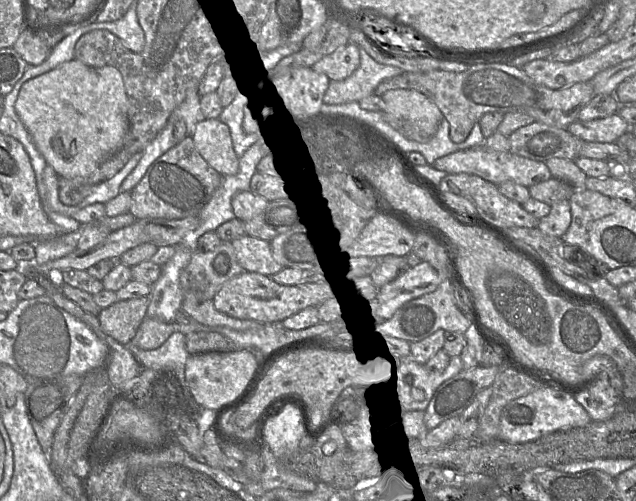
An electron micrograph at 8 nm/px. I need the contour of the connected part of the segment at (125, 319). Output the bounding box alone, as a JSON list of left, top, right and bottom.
[98,296,150,345]

